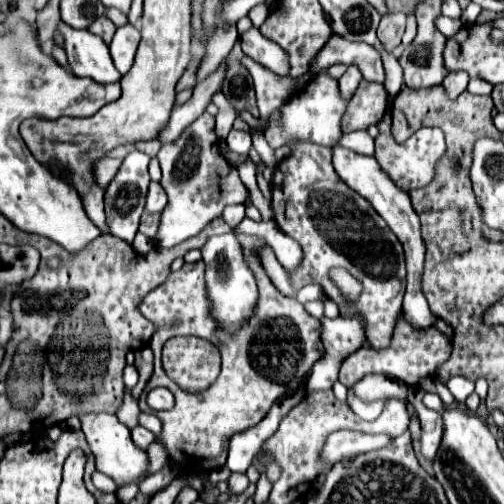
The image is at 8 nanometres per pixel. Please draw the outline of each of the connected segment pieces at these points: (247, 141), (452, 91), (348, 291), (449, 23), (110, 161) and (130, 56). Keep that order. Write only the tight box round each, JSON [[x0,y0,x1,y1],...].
[[226,130,252,154],[444,70,468,98],[330,268,362,302],[436,16,462,36],[96,156,122,188],[110,24,140,74]]

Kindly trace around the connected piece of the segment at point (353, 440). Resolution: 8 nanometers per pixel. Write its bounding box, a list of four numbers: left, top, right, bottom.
[322,430,390,462]

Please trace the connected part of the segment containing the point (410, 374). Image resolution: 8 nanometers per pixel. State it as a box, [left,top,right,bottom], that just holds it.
[338,314,452,386]

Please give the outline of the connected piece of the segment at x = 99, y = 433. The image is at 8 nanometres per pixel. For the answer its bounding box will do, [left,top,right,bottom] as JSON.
[82,414,148,488]

